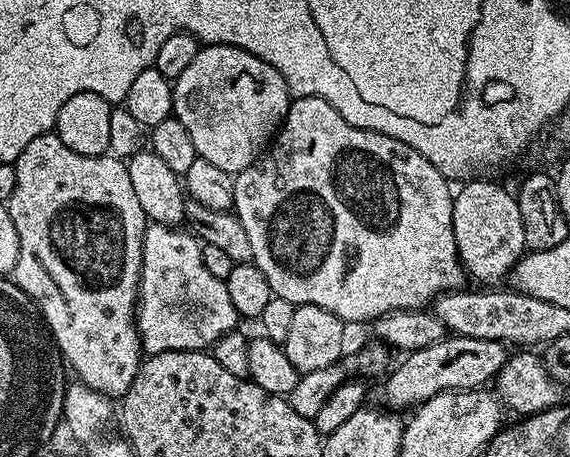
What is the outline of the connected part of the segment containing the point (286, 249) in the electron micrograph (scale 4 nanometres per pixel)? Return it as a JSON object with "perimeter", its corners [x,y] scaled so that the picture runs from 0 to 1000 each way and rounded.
{"perimeter":[[[516,212],[509,239],[502,247],[493,282],[488,284],[477,315],[446,359],[437,361],[426,379],[411,387],[411,455],[421,488],[428,488],[428,505],[442,530],[444,580],[463,593],[463,611],[470,611],[470,628],[479,648],[505,654],[505,663],[519,667],[553,667],[568,672],[568,681],[582,681],[600,702],[644,702],[654,707],[677,685],[693,685],[704,676],[740,676],[753,670],[774,641],[789,635],[809,635],[821,615],[818,586],[804,565],[800,519],[793,505],[793,453],[796,422],[789,414],[791,398],[737,330],[723,330],[702,304],[688,304],[681,295],[667,295],[667,287],[646,287],[639,278],[625,278],[560,212]]]}

